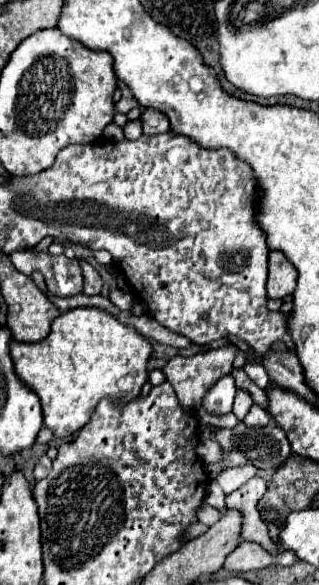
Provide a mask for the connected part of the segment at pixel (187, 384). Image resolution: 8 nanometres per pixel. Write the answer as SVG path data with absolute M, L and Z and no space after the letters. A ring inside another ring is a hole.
M222 346L218 350L210 350L206 354L196 354L196 356L174 356L164 368L162 372L166 374L166 380L172 384L176 396L178 396L178 402L180 406L184 406L184 410L192 410L196 412L200 406L202 406L202 400L204 400L204 394L226 374L230 374L232 366L234 366L234 358L238 354L238 348L236 346Z

